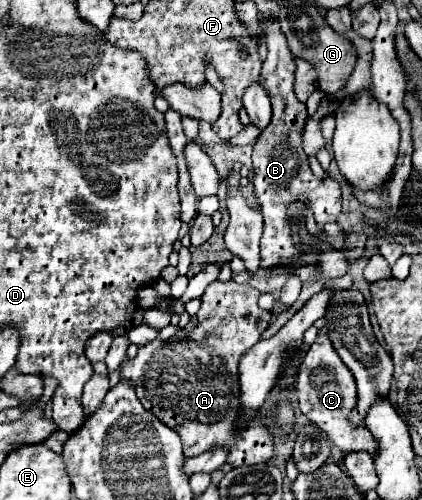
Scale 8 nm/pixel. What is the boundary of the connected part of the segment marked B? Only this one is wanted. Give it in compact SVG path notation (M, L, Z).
M269 21L265 35L269 55L263 61L261 75L265 79L265 87L269 87L273 117L257 137L257 143L253 145L253 187L255 197L259 201L259 211L265 221L261 237L261 267L273 267L303 257L301 245L297 245L293 239L293 217L289 215L291 203L295 203L299 195L305 193L313 209L313 219L317 227L323 229L327 223L337 221L341 213L341 189L337 181L317 179L309 169L307 153L303 151L303 129L307 121L307 109L305 103L301 103L293 91L295 83L293 55L285 43L285 37L281 35L281 29L277 27L277 21Z

